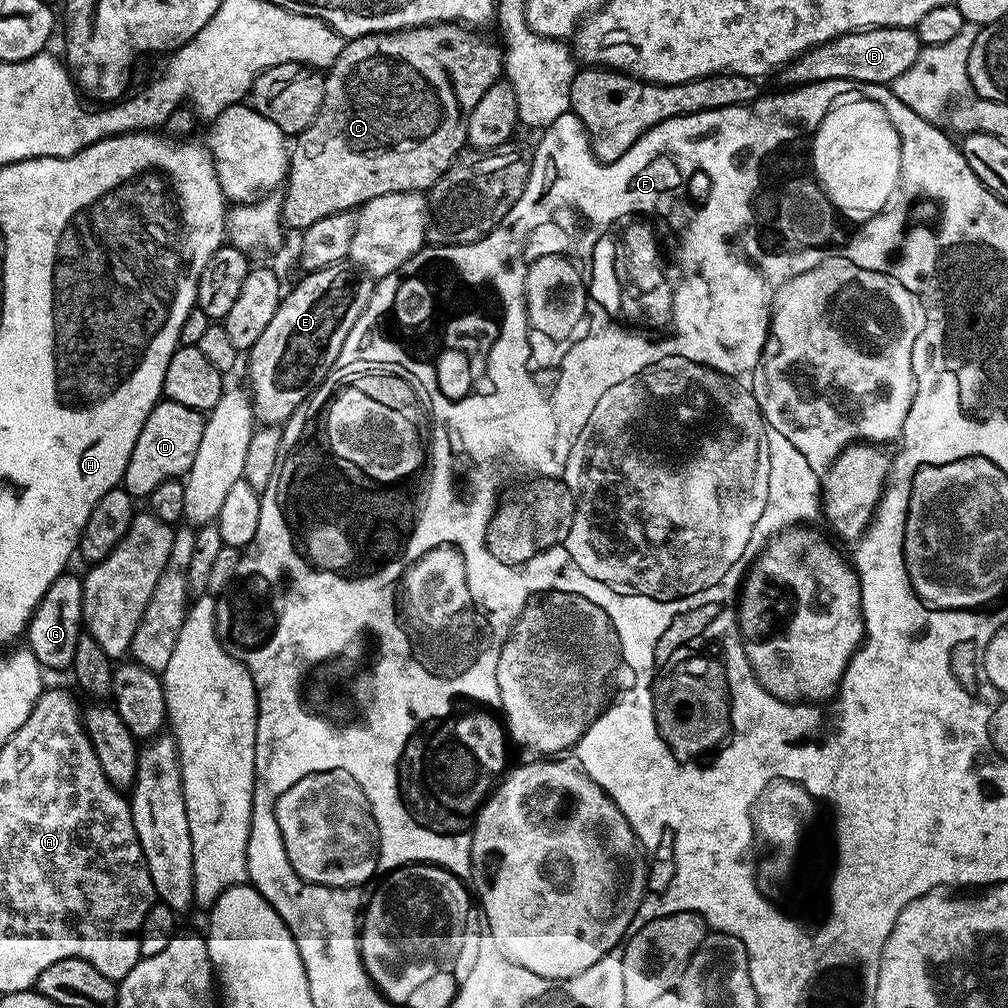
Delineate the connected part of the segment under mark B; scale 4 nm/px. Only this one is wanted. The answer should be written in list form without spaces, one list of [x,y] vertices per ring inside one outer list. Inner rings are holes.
[[[865,28],[859,32],[847,32],[845,36],[839,36],[812,48],[792,63],[779,69],[781,85],[799,86],[802,84],[817,84],[823,80],[857,80],[863,84],[891,85],[892,80],[900,74],[906,74],[906,70],[914,66],[918,59],[922,45],[915,28]]]

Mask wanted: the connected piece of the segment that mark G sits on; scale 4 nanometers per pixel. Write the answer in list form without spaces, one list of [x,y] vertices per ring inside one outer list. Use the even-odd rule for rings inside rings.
[[[65,574],[58,577],[38,602],[31,622],[28,623],[26,646],[34,654],[41,668],[71,669],[74,662],[74,650],[78,646],[78,638],[82,634],[84,623],[84,582],[79,575]]]

